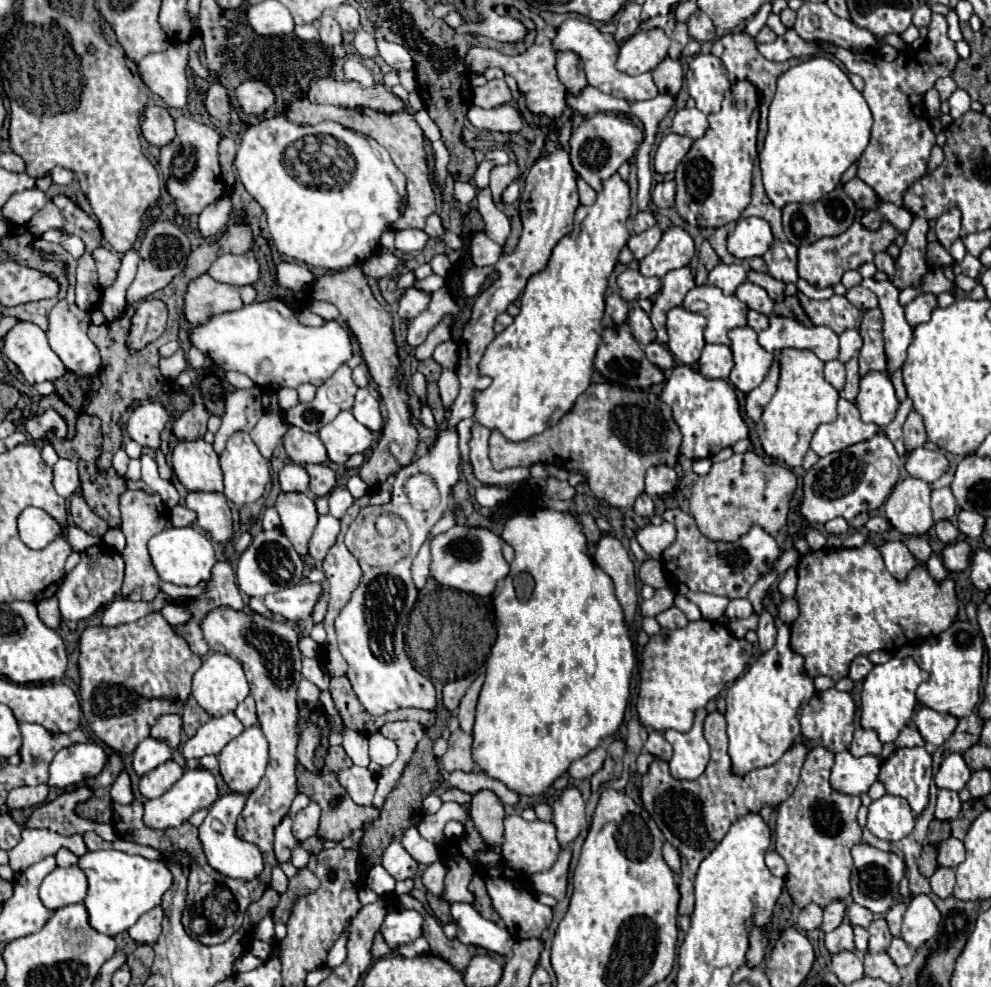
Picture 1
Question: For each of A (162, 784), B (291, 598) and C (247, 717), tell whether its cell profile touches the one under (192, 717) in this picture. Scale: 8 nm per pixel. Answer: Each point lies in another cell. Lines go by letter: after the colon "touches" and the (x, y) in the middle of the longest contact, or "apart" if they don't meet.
A: apart
B: apart
C: apart

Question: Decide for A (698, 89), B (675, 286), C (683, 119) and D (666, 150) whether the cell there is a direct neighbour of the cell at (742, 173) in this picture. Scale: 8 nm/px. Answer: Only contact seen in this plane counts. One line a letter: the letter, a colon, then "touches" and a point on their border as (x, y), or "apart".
A: touches (721, 102)
B: apart
C: touches (705, 130)
D: touches (684, 157)

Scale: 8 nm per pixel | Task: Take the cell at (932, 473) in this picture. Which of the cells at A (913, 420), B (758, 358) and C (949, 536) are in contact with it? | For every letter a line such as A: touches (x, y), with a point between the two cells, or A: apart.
A: touches (914, 449)
B: apart
C: apart

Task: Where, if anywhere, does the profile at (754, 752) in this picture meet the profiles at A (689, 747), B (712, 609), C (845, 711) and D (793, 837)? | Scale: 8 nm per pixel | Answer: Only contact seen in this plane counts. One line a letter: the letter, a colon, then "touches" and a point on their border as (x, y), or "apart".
A: apart
B: apart
C: touches (800, 713)
D: apart

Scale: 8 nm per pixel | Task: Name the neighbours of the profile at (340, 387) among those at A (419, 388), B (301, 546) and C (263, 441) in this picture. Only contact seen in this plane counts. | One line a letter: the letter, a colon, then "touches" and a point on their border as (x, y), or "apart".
A: apart
B: apart
C: touches (285, 420)

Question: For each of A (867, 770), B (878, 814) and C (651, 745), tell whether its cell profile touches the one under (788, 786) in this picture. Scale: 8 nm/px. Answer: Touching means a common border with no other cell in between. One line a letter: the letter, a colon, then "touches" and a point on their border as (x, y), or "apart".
A: apart
B: apart
C: touches (661, 759)

